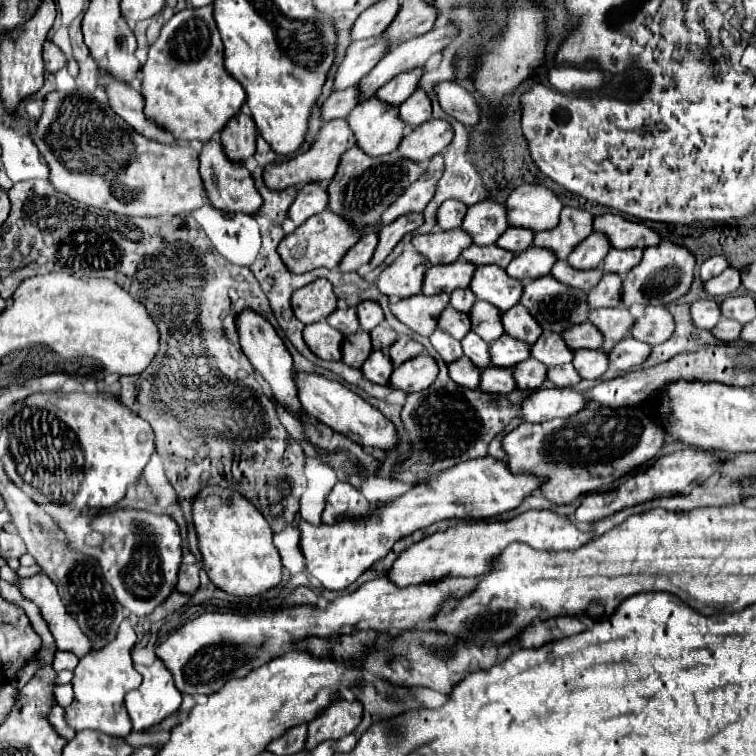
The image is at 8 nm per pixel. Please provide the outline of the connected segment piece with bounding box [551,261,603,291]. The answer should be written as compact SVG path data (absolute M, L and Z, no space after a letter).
M559 261L559 265L553 267L551 275L553 275L557 281L561 281L561 283L565 283L565 285L569 285L569 287L577 287L577 289L589 291L589 289L593 289L593 287L599 283L599 279L603 277L603 269L597 267L597 269L589 269L589 271L579 271L579 269L573 269L567 261Z

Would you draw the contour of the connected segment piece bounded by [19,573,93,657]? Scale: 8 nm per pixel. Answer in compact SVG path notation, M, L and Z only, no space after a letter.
M45 573L21 579L19 589L41 609L59 651L73 651L77 657L85 657L93 651L91 639L79 629L79 625L75 625L75 619L67 613L55 583Z

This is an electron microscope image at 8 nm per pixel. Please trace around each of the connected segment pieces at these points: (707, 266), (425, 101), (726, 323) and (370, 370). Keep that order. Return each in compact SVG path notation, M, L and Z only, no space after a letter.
M721 255L709 257L709 259L701 265L701 279L703 279L703 281L709 281L711 277L723 273L723 269L727 269L727 267L729 267L729 263L727 263L725 257L721 257Z
M417 89L403 105L399 105L399 115L409 125L421 125L431 117L431 99L423 89Z
M721 319L719 325L715 325L711 331L713 331L713 335L715 335L717 339L721 339L721 341L737 341L741 329L743 329L743 325L739 325L737 321Z
M373 351L373 353L369 355L369 359L365 361L365 365L361 367L363 375L365 375L369 381L379 383L379 385L389 383L393 369L395 369L395 367L393 367L391 357L389 357L387 353L383 353L383 351Z

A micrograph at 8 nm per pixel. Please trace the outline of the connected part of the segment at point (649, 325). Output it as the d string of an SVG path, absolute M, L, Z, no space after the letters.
M649 305L645 315L635 321L631 327L631 335L647 345L661 345L675 333L675 321L667 307L663 305Z

